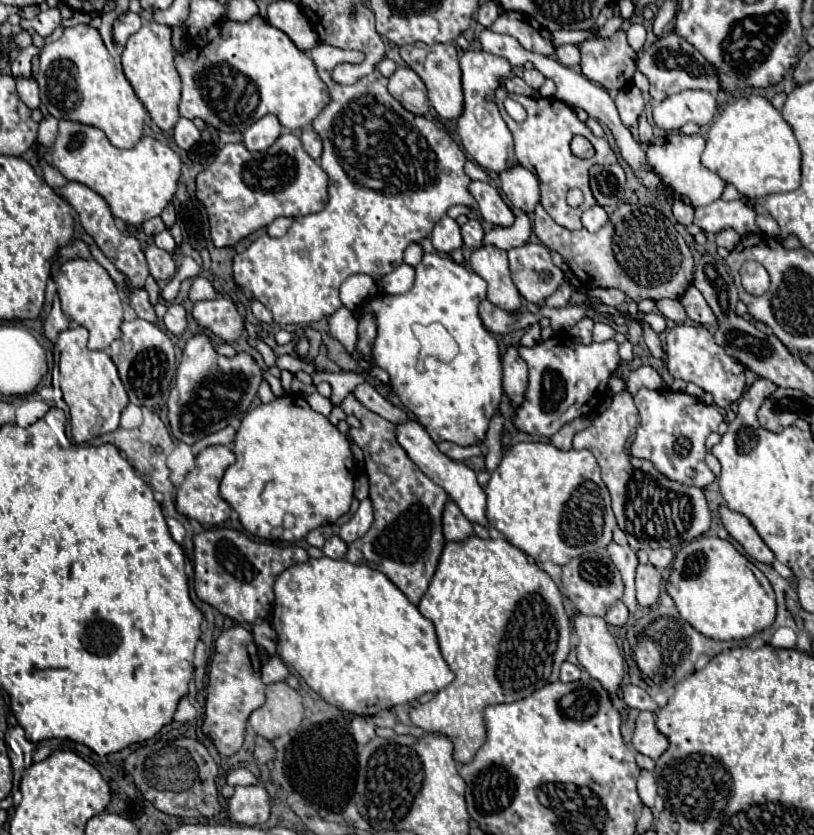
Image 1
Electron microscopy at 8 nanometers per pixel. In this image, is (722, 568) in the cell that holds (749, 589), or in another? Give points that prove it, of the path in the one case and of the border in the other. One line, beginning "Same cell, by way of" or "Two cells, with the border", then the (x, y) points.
Same cell, by way of (754, 585)

